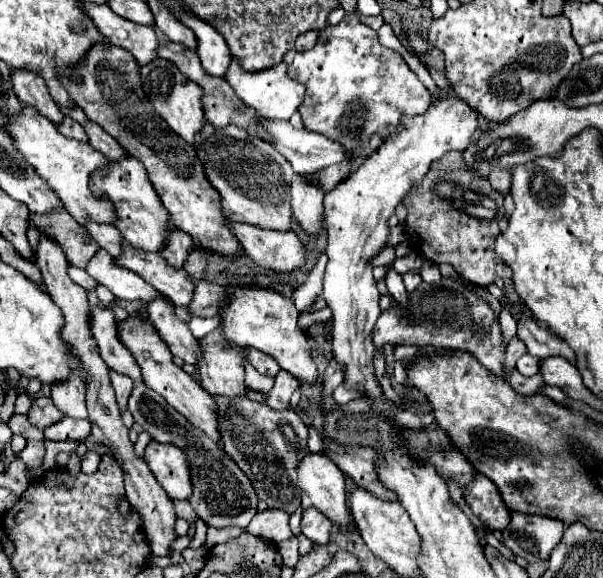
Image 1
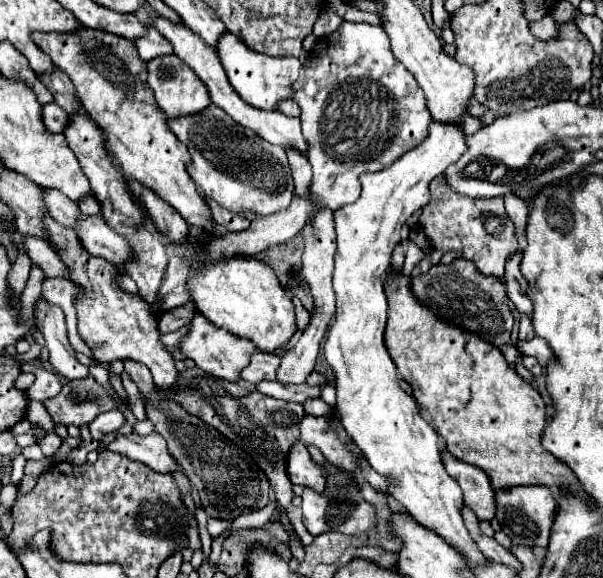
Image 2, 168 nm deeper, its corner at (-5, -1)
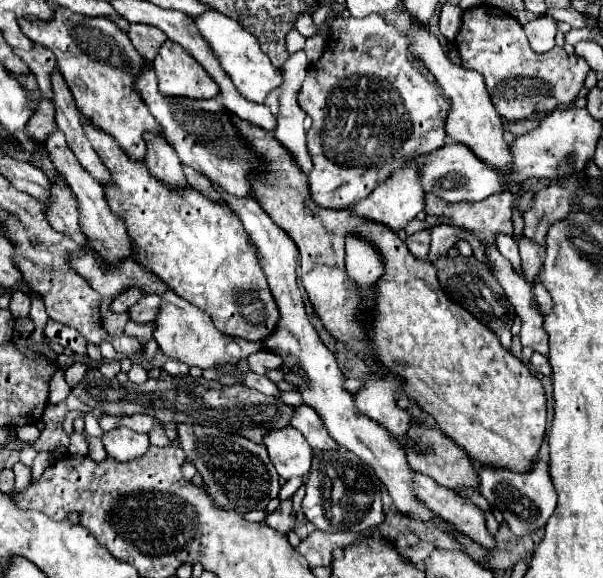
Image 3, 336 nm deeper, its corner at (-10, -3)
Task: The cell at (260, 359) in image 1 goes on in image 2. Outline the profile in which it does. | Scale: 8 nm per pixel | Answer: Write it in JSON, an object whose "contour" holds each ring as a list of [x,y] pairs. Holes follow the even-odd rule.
{"contour":[[[255,352],[251,356],[249,366],[245,366],[241,370],[241,378],[247,382],[253,382],[253,384],[257,384],[261,380],[275,380],[275,372],[279,368],[279,362],[281,362],[281,358],[275,354]]]}

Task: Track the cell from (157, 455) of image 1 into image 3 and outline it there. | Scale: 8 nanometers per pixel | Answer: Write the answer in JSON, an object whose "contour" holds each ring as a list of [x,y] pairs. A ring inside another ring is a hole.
{"contour":[[[118,428],[110,430],[108,434],[102,436],[102,442],[108,450],[108,454],[120,462],[124,460],[136,460],[144,456],[150,448],[148,434],[138,434],[130,432],[130,428]]]}

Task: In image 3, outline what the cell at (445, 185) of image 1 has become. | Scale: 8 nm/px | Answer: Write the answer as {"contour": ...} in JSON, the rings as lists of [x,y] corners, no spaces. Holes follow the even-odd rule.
{"contour":[[[502,192],[496,196],[490,196],[490,206],[462,206],[462,204],[448,204],[444,200],[440,200],[438,196],[426,194],[426,208],[424,212],[428,216],[438,216],[438,218],[448,218],[450,226],[456,226],[462,230],[462,240],[470,242],[476,260],[480,260],[482,264],[488,264],[488,248],[496,246],[496,234],[514,234],[514,226],[512,226],[512,204],[514,204],[514,196],[510,192]]]}

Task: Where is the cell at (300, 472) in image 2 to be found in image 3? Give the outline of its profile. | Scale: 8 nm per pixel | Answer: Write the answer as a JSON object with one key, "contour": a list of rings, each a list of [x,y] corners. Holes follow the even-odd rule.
{"contour":[[[292,426],[270,432],[264,438],[264,446],[270,454],[270,460],[276,472],[282,478],[292,476],[306,476],[308,474],[308,460],[312,460],[312,448],[306,444],[304,436]]]}

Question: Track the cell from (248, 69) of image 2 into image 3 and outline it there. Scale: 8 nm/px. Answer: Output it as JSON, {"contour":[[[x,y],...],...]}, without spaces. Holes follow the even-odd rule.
{"contour":[[[208,10],[208,12],[204,12],[204,16],[198,16],[194,20],[196,20],[196,26],[200,28],[202,36],[214,48],[214,52],[216,52],[220,64],[222,64],[222,70],[226,70],[226,74],[232,78],[234,86],[238,88],[238,92],[246,100],[262,104],[264,98],[272,90],[276,90],[278,86],[282,86],[282,82],[284,82],[282,70],[276,68],[270,62],[270,58],[260,50],[258,40],[248,30],[244,30],[236,20],[232,20],[228,16],[222,16],[220,12],[214,12],[214,10]]]}

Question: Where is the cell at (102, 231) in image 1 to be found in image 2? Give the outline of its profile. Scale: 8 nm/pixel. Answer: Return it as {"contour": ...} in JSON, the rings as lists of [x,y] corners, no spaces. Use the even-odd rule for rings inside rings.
{"contour":[[[43,190],[43,204],[47,212],[67,228],[73,228],[73,224],[79,220],[77,204],[71,202],[65,194],[59,194],[59,190]]]}

